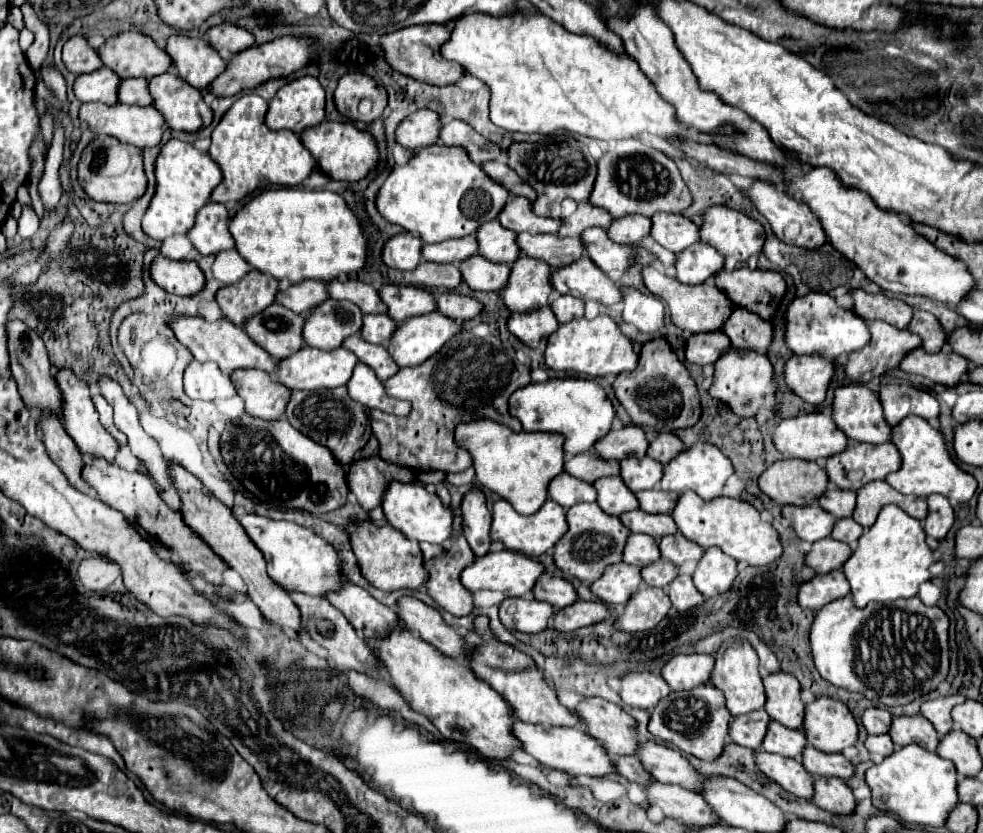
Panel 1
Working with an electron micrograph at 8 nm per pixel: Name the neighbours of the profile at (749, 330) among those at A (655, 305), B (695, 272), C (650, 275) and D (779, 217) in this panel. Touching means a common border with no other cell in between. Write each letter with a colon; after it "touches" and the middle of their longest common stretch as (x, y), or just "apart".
A: apart
B: apart
C: touches (728, 318)
D: apart

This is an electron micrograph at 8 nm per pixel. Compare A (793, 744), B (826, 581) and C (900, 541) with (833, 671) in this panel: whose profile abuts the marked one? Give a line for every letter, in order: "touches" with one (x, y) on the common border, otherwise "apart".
A: apart
B: touches (832, 601)
C: touches (879, 602)

